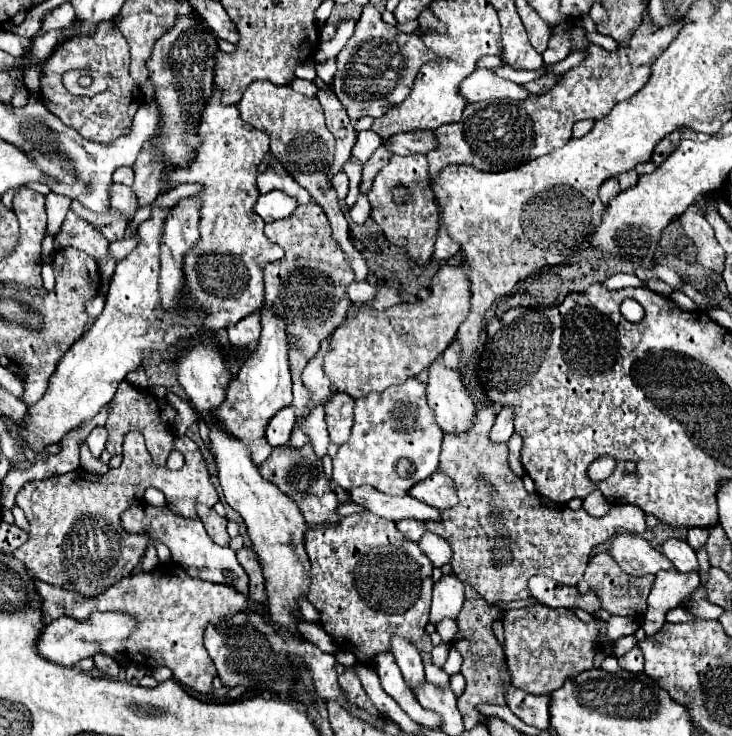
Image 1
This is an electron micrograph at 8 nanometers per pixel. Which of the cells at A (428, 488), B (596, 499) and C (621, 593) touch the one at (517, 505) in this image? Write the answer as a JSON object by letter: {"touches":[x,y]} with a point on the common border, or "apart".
{"A":{"touches":[454,488]},"B":{"touches":[595,515]},"C":{"touches":[585,570]}}

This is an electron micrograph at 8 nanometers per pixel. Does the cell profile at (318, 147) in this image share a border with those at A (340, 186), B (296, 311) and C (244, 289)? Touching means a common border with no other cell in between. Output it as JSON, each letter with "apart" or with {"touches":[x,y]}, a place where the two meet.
{"A":{"touches":[334,190]},"B":{"touches":[334,238]},"C":{"touches":[254,127]}}

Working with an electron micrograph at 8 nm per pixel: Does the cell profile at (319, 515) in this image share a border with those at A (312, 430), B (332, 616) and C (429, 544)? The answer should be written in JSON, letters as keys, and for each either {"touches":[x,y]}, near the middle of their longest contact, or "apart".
{"A":{"touches":[315,453]},"B":{"touches":[326,525]},"C":"apart"}

